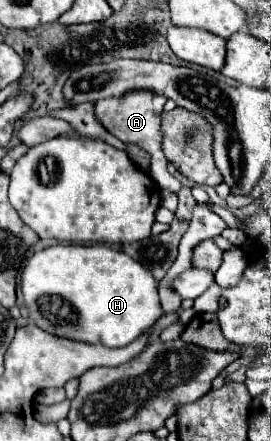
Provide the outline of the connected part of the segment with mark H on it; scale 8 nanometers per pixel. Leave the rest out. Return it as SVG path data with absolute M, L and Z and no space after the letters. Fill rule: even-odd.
M54 244L34 252L20 276L32 322L56 336L120 348L160 318L158 282L128 254L104 244Z

